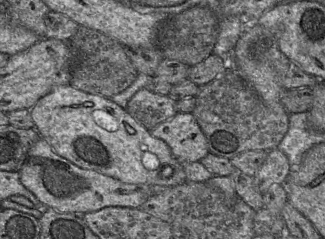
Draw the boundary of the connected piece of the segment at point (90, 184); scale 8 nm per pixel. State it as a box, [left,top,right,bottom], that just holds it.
[20,138,175,215]

